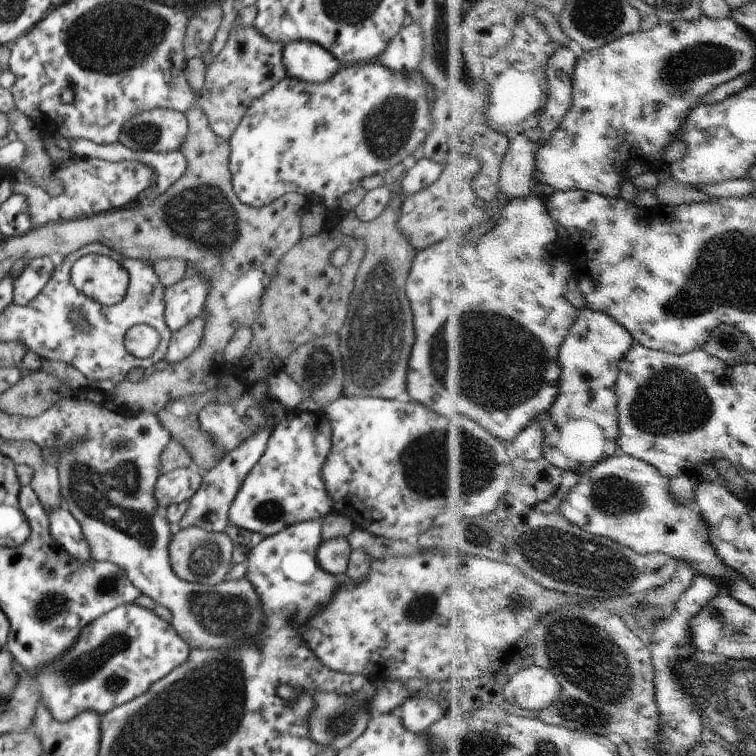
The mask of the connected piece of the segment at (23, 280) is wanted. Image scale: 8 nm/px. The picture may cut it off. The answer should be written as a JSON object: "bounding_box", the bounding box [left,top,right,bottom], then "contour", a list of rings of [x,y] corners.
{"bounding_box":[13,256,55,305],"contour":[[[49,256],[30,259],[13,284],[13,303],[25,305],[34,300],[50,280],[55,265]]]}

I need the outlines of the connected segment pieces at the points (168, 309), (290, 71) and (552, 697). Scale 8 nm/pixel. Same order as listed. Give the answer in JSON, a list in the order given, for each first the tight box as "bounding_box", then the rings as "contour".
[{"bounding_box":[165,274,211,332],"contour":[[[192,274],[165,287],[165,321],[171,332],[186,326],[198,316],[207,301],[211,284],[202,274]]]},{"bounding_box":[283,40,341,83],"contour":[[[305,40],[283,45],[283,63],[289,77],[305,83],[330,80],[341,66],[331,52],[319,44]]]},{"bounding_box":[503,665,563,711],"contour":[[[534,665],[513,676],[503,693],[518,708],[541,711],[550,708],[563,690],[562,681],[551,669]]]}]

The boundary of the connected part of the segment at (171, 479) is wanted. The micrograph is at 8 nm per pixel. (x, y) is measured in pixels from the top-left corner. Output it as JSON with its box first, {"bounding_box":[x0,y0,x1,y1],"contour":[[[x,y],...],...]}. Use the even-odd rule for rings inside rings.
{"bounding_box":[155,464,202,511],"contour":[[[194,464],[159,476],[155,484],[155,499],[160,511],[170,505],[189,501],[202,484],[202,471]]]}

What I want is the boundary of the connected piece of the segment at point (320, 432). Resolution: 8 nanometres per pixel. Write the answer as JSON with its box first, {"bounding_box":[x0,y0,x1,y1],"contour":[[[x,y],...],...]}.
{"bounding_box":[228,409,333,537],"contour":[[[298,409],[290,410],[285,419],[278,426],[274,426],[274,430],[268,437],[266,450],[261,454],[261,459],[246,475],[228,511],[229,522],[238,528],[267,537],[296,523],[323,519],[332,512],[333,500],[327,493],[321,475],[324,461],[331,451],[331,440],[331,426],[324,411],[314,413]]]}

